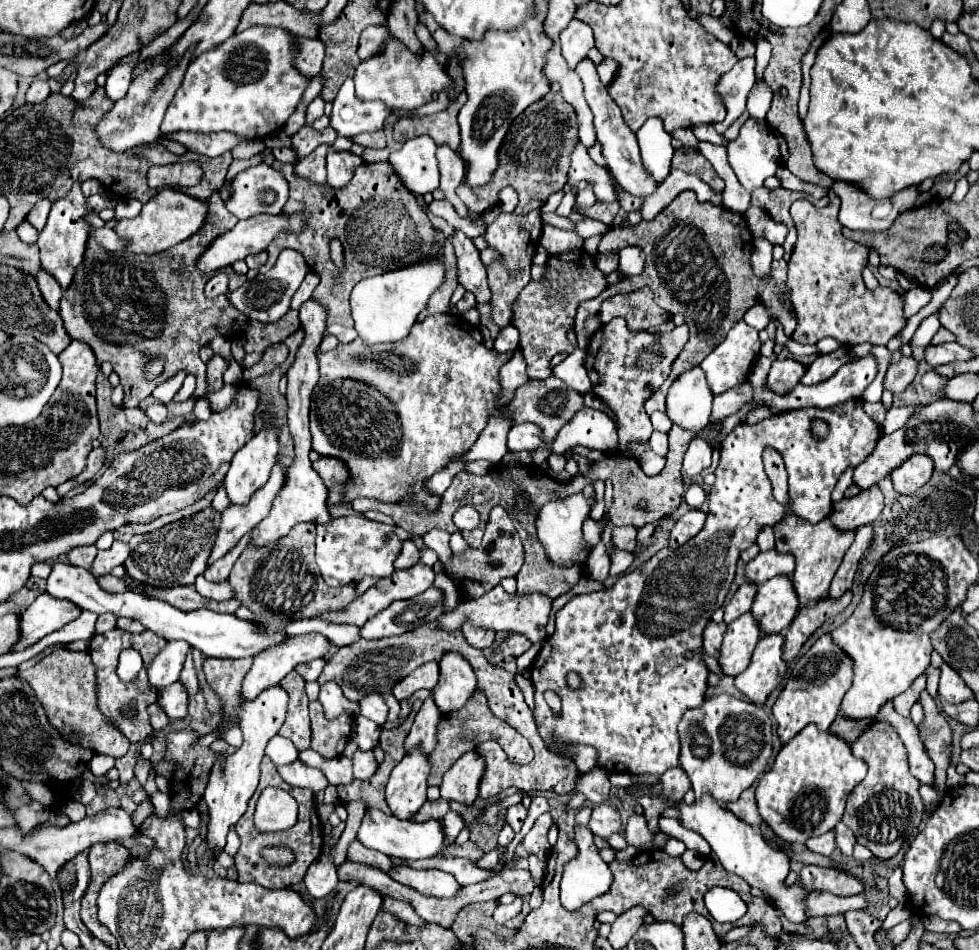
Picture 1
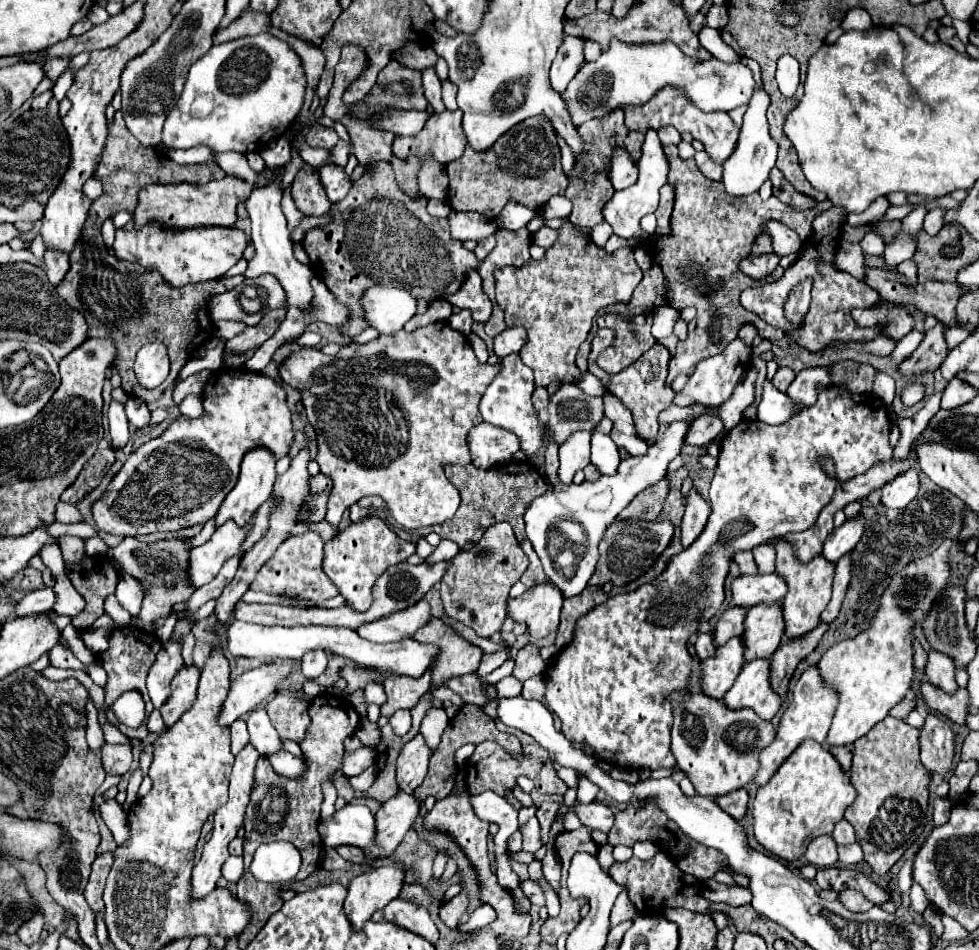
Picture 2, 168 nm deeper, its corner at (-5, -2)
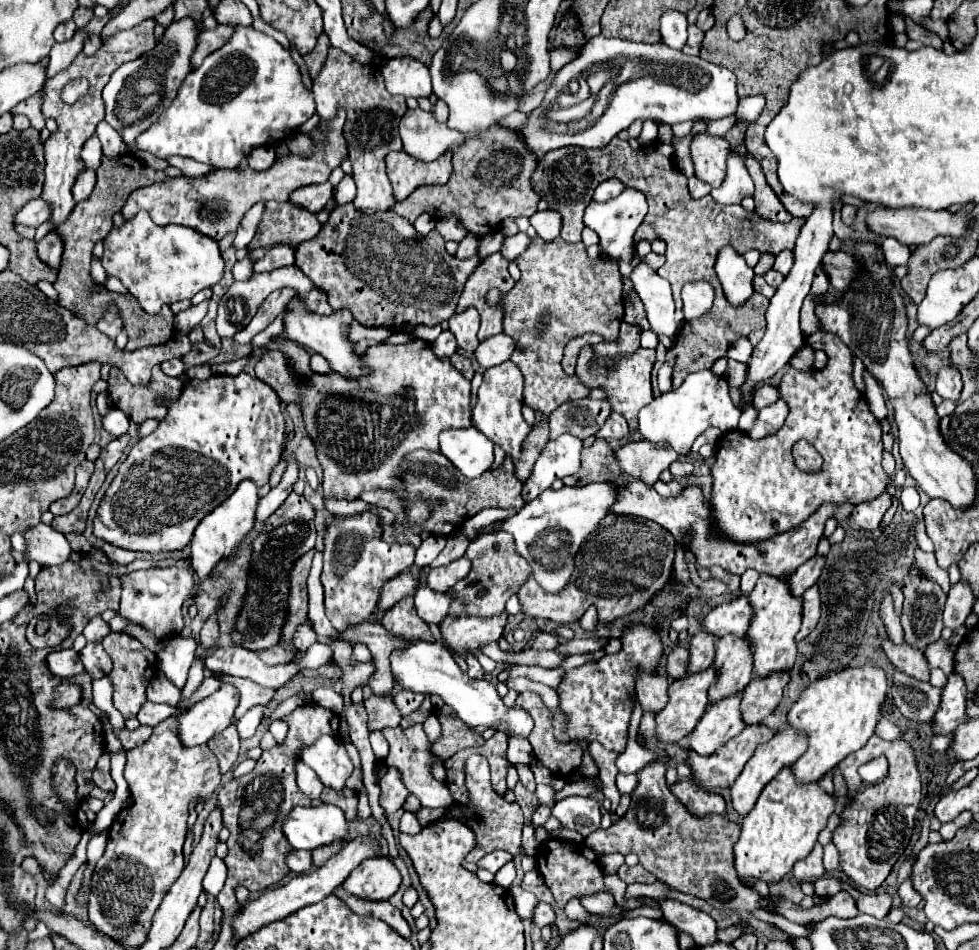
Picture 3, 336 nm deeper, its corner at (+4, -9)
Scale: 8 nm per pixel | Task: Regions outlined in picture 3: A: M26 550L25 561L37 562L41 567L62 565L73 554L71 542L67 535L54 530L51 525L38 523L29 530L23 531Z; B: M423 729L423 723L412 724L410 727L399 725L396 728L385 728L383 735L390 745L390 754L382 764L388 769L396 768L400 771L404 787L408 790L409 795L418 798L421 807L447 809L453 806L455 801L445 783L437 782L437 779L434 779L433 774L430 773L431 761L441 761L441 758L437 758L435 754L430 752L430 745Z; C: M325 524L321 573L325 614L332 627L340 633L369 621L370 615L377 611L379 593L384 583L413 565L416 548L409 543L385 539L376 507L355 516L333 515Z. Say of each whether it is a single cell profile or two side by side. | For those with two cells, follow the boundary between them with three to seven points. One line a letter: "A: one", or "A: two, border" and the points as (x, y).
A: one
B: one
C: one

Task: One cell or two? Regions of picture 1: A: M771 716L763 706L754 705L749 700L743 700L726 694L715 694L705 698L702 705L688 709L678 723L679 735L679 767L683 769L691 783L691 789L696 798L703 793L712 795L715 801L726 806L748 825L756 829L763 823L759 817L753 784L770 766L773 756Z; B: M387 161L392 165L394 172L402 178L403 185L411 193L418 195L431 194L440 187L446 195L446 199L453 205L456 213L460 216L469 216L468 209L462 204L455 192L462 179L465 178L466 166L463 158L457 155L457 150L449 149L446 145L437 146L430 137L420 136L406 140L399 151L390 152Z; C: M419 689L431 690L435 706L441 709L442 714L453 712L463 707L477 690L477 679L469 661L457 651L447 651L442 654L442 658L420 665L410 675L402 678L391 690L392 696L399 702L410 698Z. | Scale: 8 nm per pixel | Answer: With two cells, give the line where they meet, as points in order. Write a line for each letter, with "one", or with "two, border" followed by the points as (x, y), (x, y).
A: two, border (752, 787), (746, 788), (738, 798), (725, 805)
B: two, border (437, 146), (435, 157), (440, 176), (439, 186)
C: two, border (437, 660), (438, 677), (432, 690)

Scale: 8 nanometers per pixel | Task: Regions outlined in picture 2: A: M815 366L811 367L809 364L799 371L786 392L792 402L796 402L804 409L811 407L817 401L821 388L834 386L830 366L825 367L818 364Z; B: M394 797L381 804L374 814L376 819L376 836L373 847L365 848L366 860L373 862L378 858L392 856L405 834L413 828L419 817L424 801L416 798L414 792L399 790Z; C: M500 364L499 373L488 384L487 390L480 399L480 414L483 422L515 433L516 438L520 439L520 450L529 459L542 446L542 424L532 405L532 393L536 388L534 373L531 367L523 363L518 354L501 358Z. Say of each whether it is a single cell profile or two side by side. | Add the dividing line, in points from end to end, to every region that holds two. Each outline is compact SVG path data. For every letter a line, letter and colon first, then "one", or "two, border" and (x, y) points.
A: one
B: one
C: one

